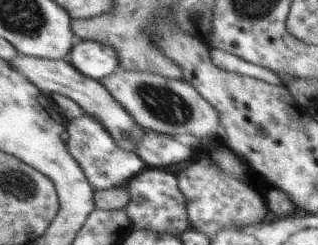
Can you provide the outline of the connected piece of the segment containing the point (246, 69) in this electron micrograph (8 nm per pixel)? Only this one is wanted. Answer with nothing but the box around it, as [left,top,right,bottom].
[211,49,280,85]

